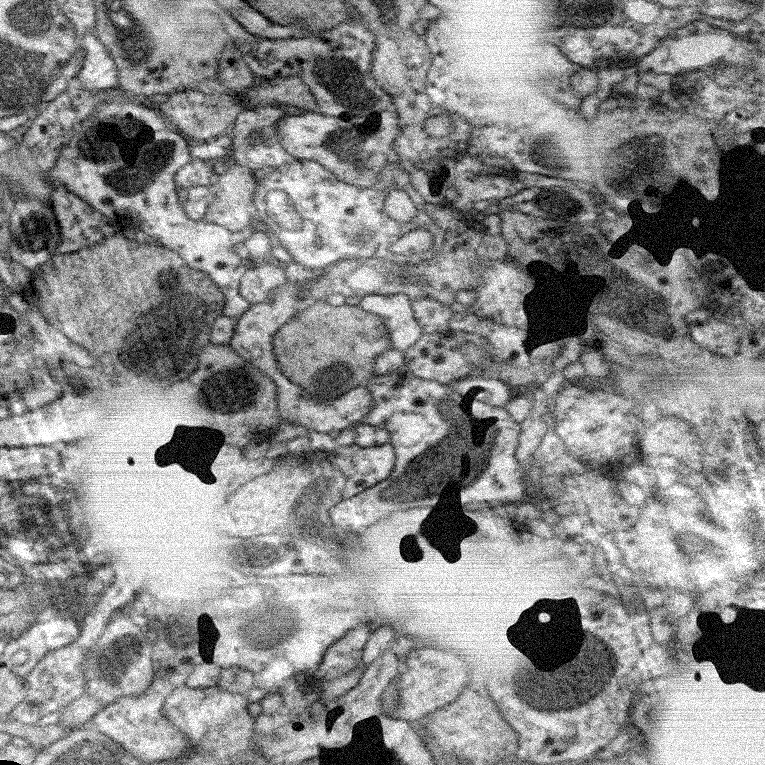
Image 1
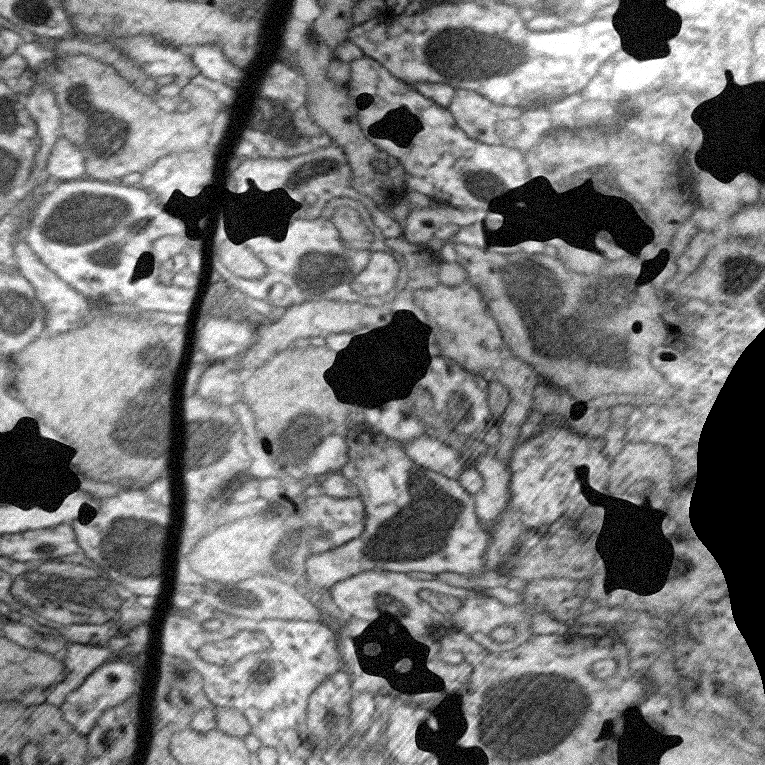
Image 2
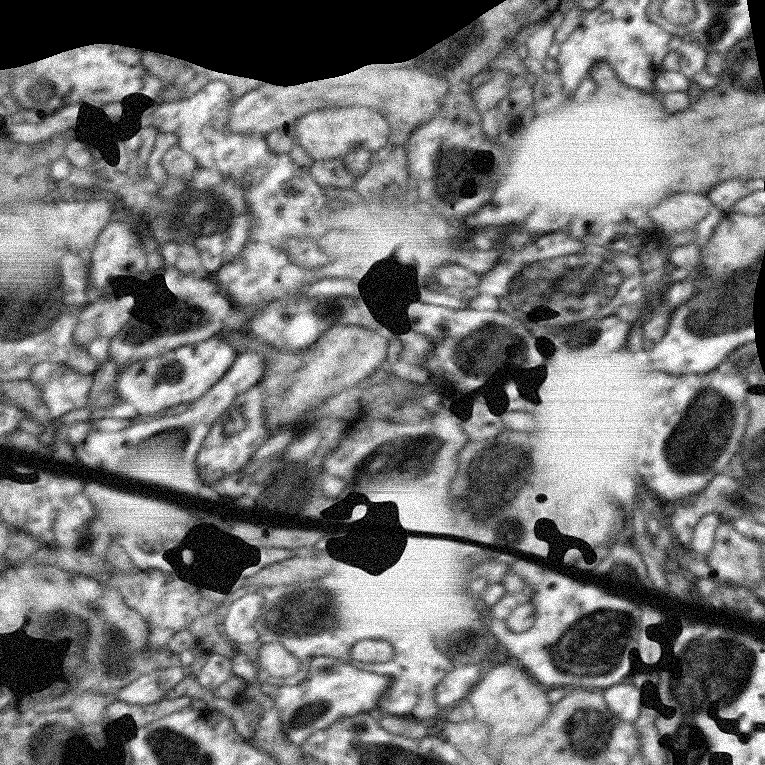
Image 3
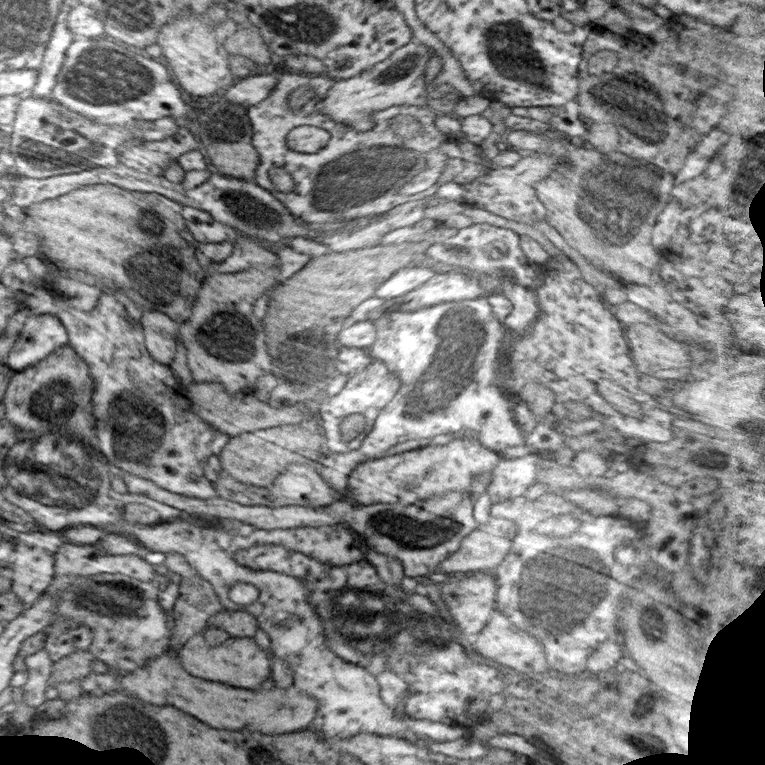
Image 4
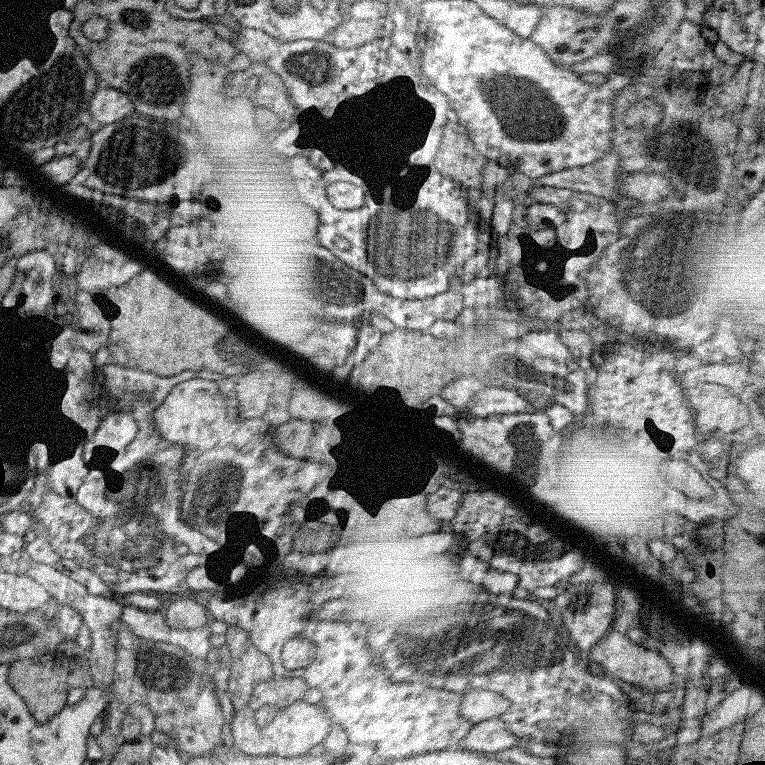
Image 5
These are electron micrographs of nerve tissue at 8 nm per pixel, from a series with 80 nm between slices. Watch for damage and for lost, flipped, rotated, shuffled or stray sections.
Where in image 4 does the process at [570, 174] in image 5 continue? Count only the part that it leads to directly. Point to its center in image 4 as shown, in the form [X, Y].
[566, 119]

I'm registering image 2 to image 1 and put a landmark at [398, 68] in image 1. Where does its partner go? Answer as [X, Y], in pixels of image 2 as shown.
[334, 109]

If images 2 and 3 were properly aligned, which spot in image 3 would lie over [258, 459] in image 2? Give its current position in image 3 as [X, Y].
[319, 474]

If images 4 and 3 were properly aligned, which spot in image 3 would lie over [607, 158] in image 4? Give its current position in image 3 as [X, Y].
[86, 694]

